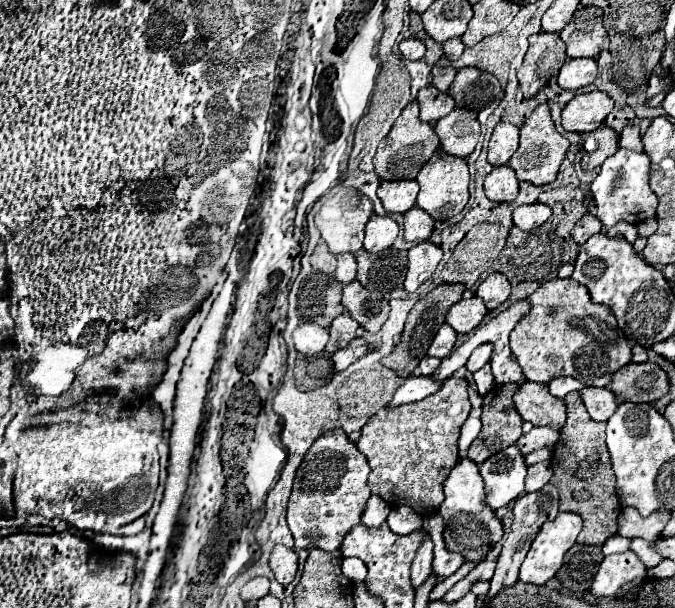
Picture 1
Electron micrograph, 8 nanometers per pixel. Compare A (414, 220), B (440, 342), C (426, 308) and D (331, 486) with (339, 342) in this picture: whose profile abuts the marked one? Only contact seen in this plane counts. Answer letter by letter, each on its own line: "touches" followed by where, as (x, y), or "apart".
A: apart
B: apart
C: apart
D: apart

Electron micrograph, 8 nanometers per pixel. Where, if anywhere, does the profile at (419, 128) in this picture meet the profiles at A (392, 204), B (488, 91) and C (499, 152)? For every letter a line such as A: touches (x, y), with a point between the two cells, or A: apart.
A: touches (398, 179)
B: apart
C: apart

